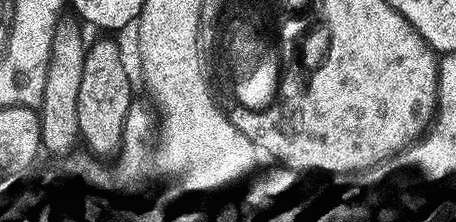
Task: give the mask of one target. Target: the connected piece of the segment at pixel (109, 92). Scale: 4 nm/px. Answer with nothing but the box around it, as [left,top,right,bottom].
[78,40,134,157]

